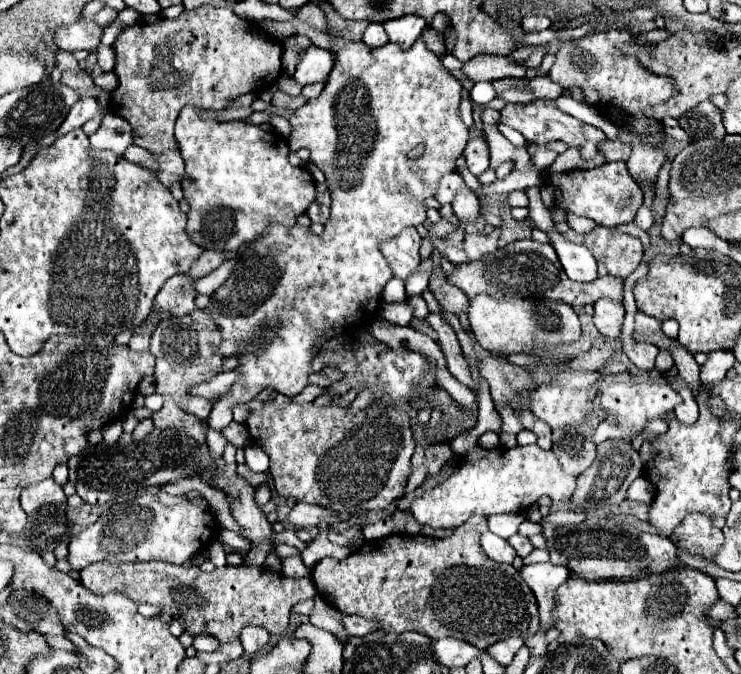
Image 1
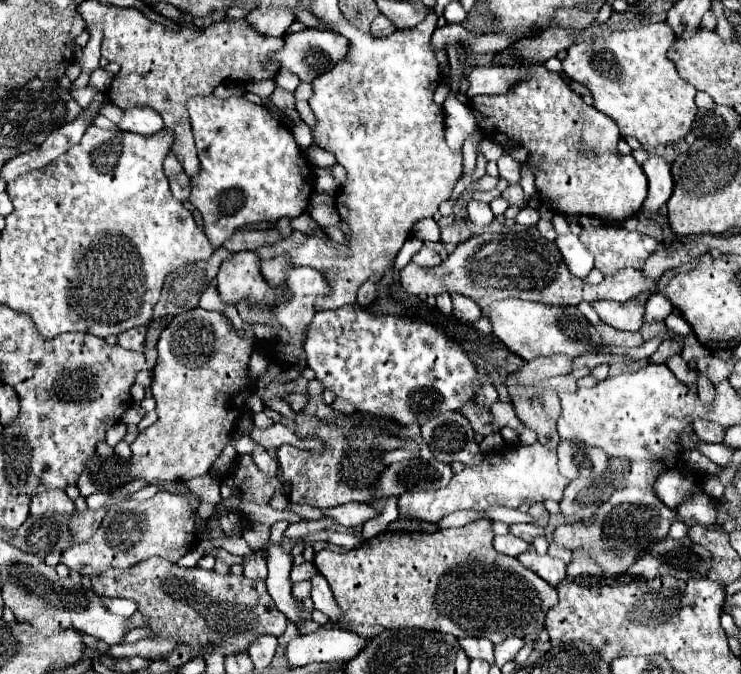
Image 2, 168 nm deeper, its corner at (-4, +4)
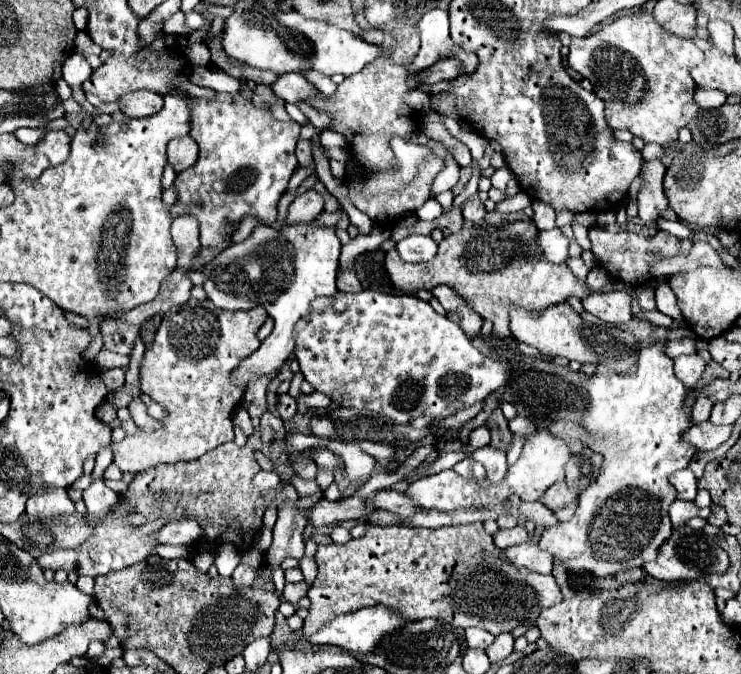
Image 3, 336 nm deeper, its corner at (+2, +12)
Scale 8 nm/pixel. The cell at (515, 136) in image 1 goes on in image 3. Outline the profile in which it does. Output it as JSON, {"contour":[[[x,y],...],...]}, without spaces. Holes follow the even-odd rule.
{"contour":[[[554,228],[548,232],[538,232],[538,246],[542,250],[542,256],[552,264],[562,264],[568,258],[568,238],[562,234],[562,230]]]}

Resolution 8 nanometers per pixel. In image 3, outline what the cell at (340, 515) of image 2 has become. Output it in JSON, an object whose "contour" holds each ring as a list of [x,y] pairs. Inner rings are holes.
{"contour":[[[380,490],[374,496],[374,508],[394,512],[402,518],[408,518],[416,512],[422,512],[422,508],[416,508],[416,504],[412,504],[412,500],[408,500],[408,496],[404,496],[402,492],[396,492],[396,490]]]}

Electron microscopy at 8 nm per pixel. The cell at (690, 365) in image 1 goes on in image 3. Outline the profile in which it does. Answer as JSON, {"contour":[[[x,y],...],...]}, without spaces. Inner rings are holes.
{"contour":[[[698,396],[698,398],[696,398],[696,404],[694,404],[694,408],[692,408],[692,414],[690,414],[692,422],[694,422],[694,424],[706,422],[706,420],[710,418],[710,410],[712,410],[712,402],[710,402],[706,396]]]}

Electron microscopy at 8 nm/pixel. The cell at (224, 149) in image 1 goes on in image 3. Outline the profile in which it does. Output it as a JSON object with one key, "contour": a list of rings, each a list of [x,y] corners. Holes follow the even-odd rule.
{"contour":[[[218,94],[216,100],[198,98],[194,102],[190,136],[198,142],[200,156],[194,166],[176,176],[174,188],[178,192],[178,202],[184,206],[188,204],[188,214],[194,216],[200,224],[202,248],[224,248],[228,242],[228,230],[244,216],[254,216],[268,226],[274,224],[278,216],[278,200],[288,186],[288,176],[298,166],[294,154],[296,142],[292,140],[298,140],[300,124],[280,122],[268,108],[254,108],[250,99],[245,99],[240,94]]]}

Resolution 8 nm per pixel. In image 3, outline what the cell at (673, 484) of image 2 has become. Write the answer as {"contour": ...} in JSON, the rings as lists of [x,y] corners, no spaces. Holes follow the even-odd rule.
{"contour":[[[688,468],[672,474],[670,484],[678,490],[678,498],[682,498],[682,500],[694,500],[696,498],[696,492],[698,492],[696,476]]]}

